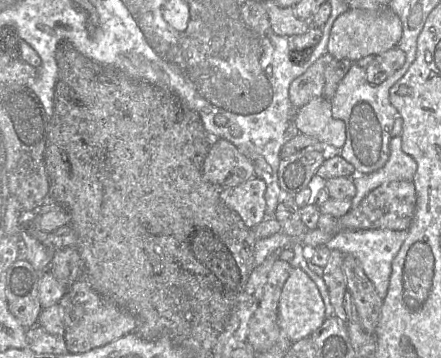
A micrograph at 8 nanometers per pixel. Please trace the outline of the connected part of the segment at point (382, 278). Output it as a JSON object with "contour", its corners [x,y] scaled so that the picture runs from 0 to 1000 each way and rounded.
{"contour":[[[773,642],[737,684],[746,698],[766,698],[780,712],[803,715],[819,737],[828,765],[848,793],[859,827],[871,838],[882,804],[889,729],[925,659],[925,642]]]}

